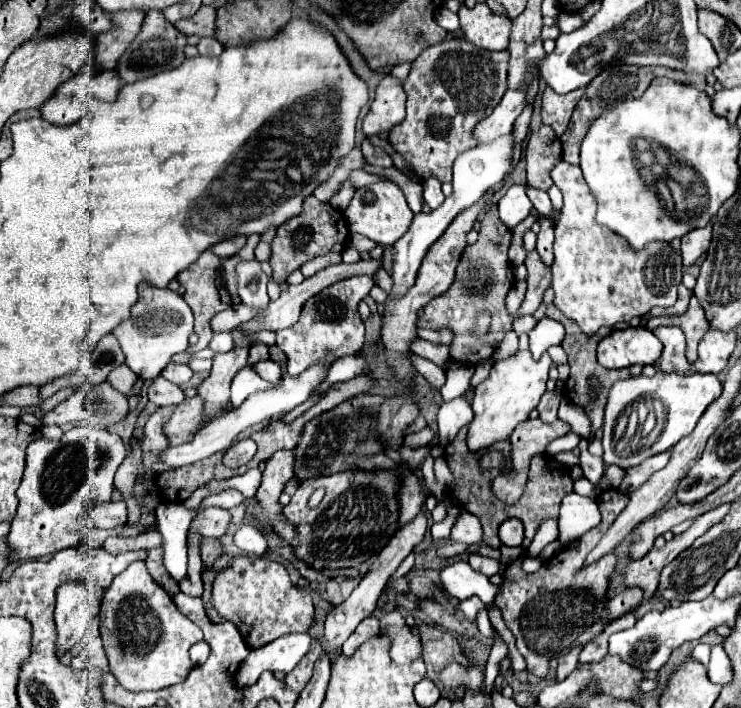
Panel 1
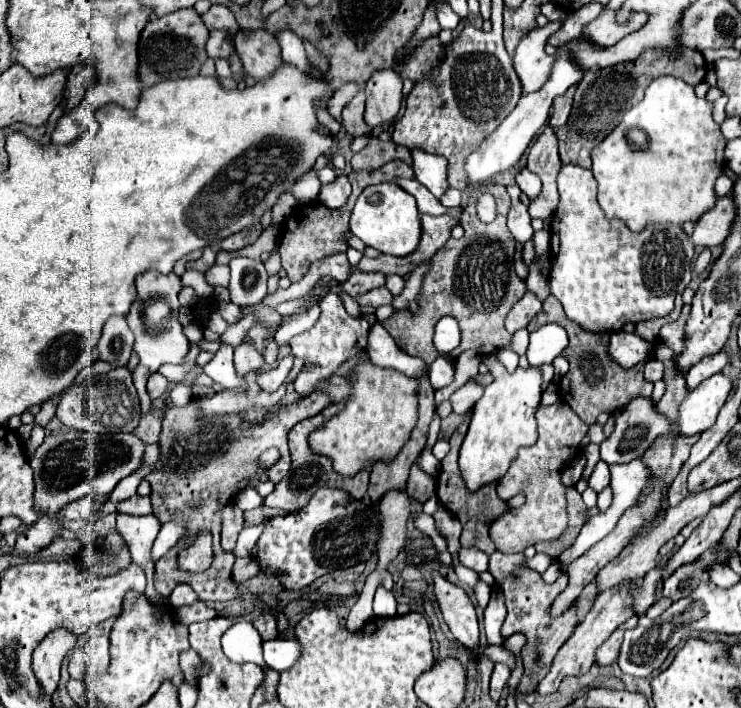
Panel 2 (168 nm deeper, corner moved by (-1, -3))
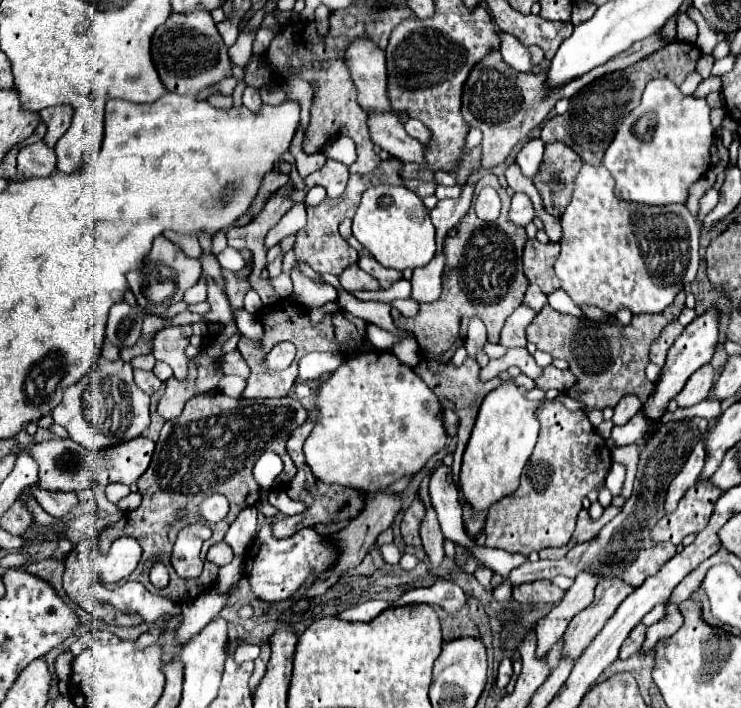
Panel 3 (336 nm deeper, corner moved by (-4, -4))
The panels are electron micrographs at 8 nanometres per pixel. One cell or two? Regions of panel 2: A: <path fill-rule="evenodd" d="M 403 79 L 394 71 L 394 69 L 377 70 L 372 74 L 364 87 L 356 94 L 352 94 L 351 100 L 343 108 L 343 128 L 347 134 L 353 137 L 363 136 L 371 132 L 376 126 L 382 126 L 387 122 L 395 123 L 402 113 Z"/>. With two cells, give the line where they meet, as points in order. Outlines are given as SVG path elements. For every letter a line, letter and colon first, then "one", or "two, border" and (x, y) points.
A: two, border (363, 89), (363, 119), (371, 128)

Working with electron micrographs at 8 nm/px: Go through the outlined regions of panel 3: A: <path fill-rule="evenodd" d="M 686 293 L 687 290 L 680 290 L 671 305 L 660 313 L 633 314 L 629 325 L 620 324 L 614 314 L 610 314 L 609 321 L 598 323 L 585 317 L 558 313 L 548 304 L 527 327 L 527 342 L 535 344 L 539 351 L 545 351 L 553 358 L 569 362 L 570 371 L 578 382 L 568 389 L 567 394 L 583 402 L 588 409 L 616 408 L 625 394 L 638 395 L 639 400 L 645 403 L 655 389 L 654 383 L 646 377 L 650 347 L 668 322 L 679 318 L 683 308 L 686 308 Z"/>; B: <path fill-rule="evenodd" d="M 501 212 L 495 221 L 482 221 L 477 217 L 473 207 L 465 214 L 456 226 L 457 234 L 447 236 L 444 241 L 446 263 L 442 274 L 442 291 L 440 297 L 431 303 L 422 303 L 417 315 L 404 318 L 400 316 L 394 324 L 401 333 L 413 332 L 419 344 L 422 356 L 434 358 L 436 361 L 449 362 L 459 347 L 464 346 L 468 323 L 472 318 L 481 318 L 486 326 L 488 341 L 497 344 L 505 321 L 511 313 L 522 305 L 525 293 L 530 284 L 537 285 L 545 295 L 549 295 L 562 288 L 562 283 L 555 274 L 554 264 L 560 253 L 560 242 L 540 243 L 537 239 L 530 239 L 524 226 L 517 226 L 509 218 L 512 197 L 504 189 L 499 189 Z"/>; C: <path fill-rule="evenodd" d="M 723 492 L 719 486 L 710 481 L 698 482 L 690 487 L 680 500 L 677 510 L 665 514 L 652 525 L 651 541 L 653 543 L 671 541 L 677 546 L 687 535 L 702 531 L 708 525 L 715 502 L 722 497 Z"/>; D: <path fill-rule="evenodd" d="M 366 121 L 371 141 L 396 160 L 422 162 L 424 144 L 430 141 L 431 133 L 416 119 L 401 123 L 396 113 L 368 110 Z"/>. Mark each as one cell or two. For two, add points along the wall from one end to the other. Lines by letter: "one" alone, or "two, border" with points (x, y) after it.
A: one
B: two, border (529, 239), (524, 244), (521, 262), (524, 276), (530, 283)
C: one
D: two, border (404, 125), (404, 129), (423, 144)

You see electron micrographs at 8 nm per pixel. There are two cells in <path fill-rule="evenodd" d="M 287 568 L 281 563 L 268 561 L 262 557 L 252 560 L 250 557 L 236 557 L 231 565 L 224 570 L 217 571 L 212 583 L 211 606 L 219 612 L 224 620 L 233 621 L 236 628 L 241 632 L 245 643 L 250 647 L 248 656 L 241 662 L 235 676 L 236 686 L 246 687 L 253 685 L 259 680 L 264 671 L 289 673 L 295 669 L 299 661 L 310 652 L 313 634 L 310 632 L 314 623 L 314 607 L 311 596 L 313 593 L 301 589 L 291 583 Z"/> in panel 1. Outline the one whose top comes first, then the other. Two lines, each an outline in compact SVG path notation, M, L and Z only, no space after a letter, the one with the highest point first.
M236 557L231 565L224 570L217 571L212 583L211 606L219 612L224 620L233 621L236 628L241 632L245 643L250 650L263 647L278 637L284 637L291 633L307 633L311 631L314 623L314 607L311 596L313 593L301 589L298 585L291 583L287 568L281 563L268 561L262 557L252 560L250 557Z
M311 632L291 633L278 637L263 647L250 650L237 670L236 686L253 685L264 671L293 671L307 652L310 652L313 636Z

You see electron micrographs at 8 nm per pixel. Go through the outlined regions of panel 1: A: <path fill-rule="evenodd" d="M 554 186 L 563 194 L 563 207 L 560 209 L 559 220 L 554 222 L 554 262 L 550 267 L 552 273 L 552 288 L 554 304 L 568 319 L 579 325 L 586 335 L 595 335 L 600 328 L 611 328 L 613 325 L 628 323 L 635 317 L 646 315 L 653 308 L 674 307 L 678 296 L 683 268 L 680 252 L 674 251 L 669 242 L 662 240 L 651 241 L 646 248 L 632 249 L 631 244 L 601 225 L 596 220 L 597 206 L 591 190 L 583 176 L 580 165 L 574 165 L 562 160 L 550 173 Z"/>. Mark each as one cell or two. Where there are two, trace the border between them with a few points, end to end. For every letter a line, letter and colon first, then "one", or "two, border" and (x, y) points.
A: one

